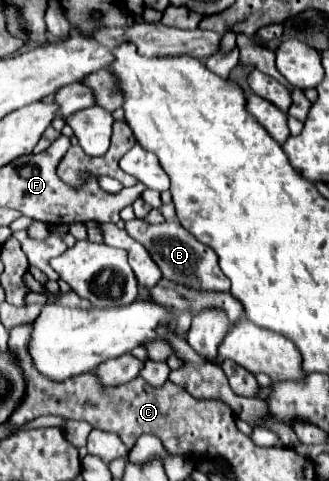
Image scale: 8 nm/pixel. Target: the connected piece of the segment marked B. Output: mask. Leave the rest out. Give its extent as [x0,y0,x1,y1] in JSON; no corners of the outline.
[126,219,230,291]

